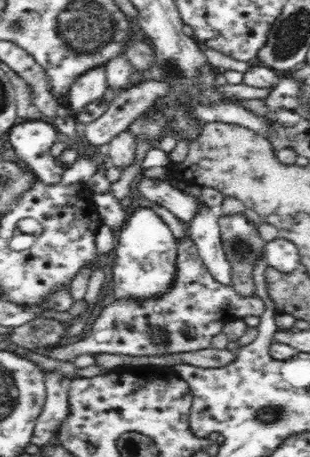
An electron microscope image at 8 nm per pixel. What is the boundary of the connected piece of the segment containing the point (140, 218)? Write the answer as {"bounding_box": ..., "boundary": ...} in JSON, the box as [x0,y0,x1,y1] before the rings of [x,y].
{"bounding_box":[113,205,177,300],"boundary":[[[147,205],[131,209],[126,223],[116,232],[113,255],[114,300],[160,297],[173,285],[177,274],[177,240],[163,219]]]}

